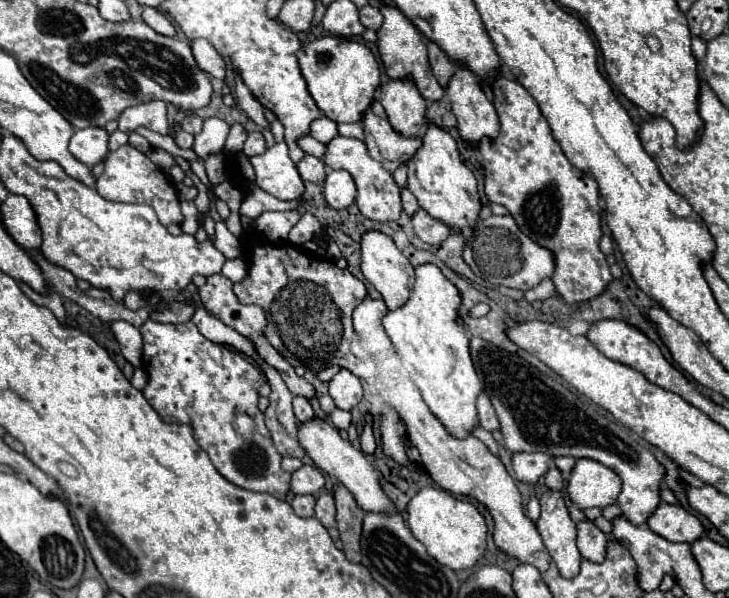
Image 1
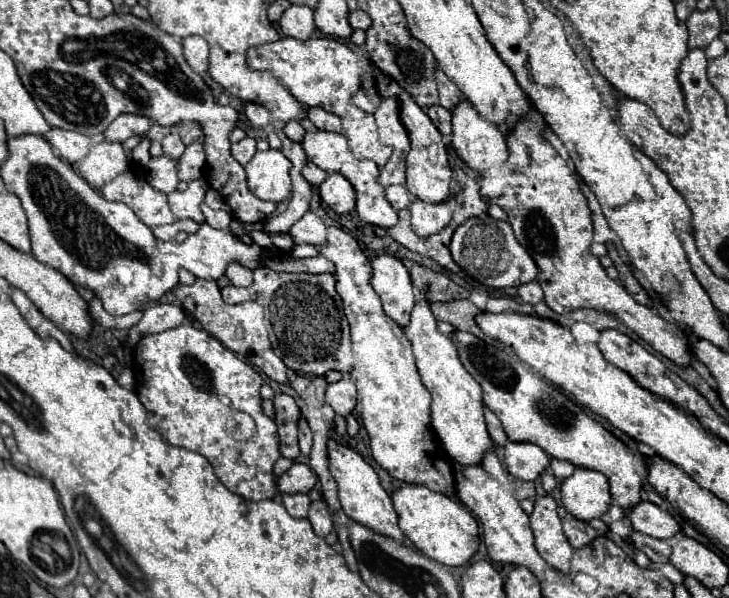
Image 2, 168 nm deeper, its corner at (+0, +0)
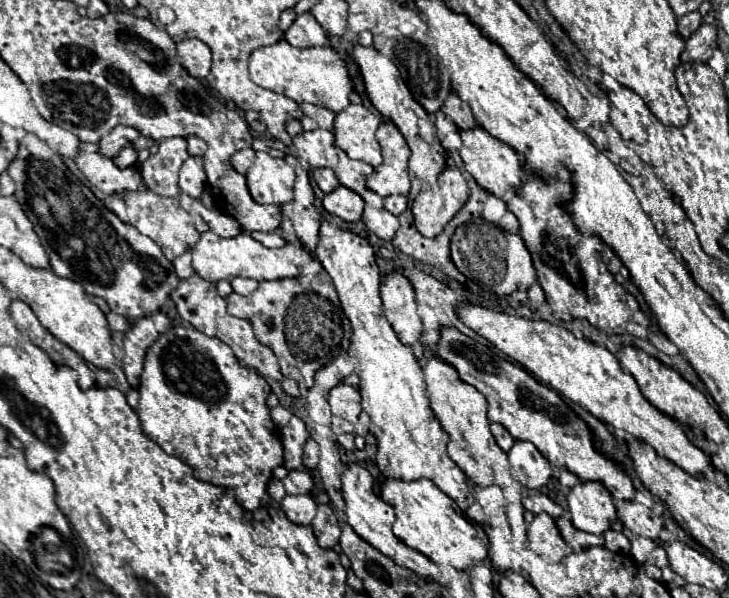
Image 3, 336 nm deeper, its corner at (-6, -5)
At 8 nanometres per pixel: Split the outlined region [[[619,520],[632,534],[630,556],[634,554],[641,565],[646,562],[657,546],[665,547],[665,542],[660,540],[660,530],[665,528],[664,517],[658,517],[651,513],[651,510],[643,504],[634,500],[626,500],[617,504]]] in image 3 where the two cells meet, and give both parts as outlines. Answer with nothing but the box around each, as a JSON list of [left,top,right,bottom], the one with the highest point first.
[[617,500,665,547],[630,536,656,565]]

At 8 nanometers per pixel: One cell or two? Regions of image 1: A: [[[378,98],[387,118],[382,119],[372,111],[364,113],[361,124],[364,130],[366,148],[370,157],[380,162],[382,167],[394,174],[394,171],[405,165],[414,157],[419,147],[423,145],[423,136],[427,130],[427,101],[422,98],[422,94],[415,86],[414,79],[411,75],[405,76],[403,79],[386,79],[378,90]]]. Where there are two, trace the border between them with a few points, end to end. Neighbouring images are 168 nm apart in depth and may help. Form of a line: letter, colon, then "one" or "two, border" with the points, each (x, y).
A: two, border (387, 118), (388, 122), (402, 134), (422, 138)

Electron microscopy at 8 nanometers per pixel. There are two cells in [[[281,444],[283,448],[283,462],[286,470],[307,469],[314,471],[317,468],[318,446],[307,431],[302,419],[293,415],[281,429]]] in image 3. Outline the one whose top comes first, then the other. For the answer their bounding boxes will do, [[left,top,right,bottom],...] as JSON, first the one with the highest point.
[[280,415,311,470],[301,436,319,471]]

